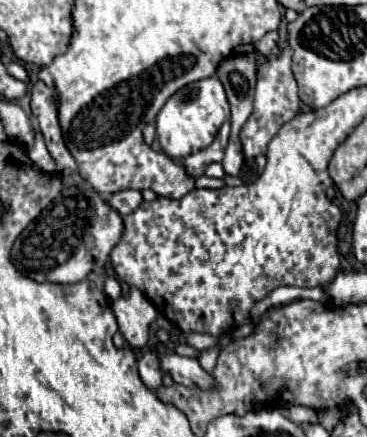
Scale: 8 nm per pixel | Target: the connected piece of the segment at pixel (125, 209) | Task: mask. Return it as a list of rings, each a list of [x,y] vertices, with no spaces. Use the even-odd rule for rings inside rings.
[[[119,191],[119,193],[111,195],[107,201],[121,215],[129,215],[131,211],[135,211],[139,207],[139,203],[143,203],[143,197],[141,197],[141,191]]]

